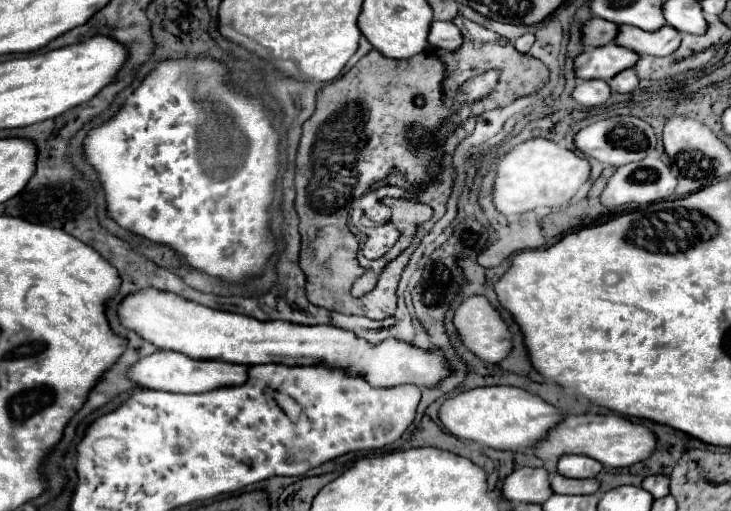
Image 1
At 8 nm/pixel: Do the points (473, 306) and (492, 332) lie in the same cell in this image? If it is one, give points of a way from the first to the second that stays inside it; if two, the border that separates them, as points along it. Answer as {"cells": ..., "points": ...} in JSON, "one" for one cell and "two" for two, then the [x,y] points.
{"cells":"one","points":[[487,315]]}

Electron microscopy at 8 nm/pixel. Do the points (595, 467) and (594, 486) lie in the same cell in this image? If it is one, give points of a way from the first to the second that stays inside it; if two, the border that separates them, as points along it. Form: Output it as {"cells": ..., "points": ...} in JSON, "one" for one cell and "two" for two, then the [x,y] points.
{"cells":"two","points":[[557,473],[563,475],[564,477],[576,479],[589,479],[598,477]]}

